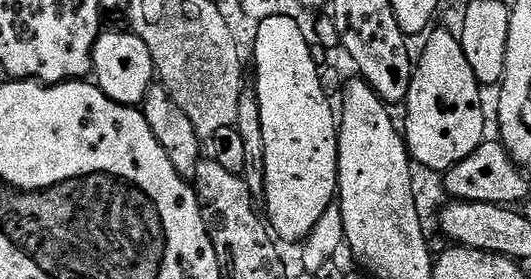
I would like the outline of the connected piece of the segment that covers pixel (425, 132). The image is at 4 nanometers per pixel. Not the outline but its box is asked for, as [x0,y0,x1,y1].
[402,30,485,172]

